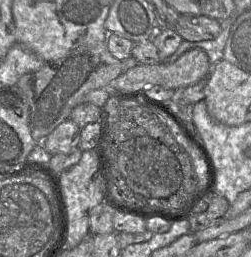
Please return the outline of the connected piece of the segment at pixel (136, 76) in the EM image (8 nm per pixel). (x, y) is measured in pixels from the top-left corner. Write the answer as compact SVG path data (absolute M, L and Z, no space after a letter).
M196 47L184 52L172 63L138 64L112 80L108 90L132 91L150 85L183 89L208 77L211 68L207 53Z

